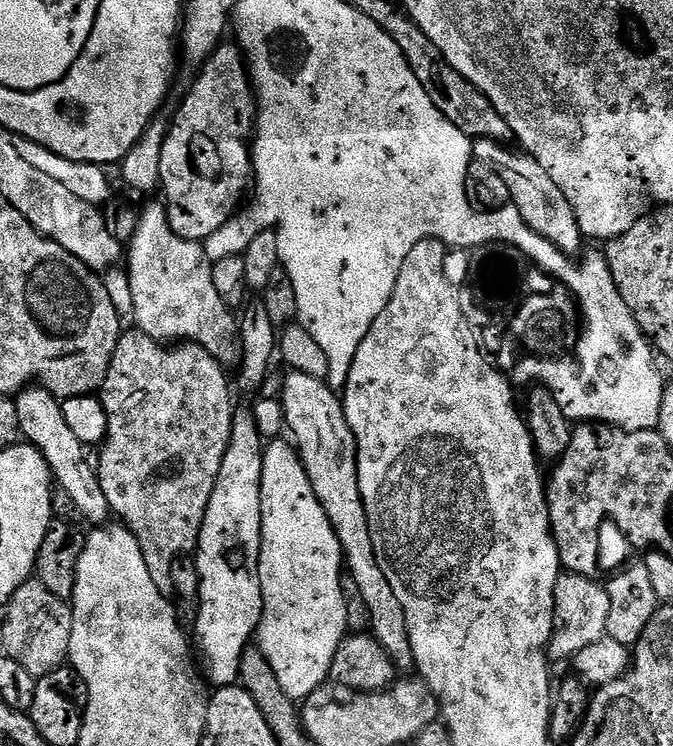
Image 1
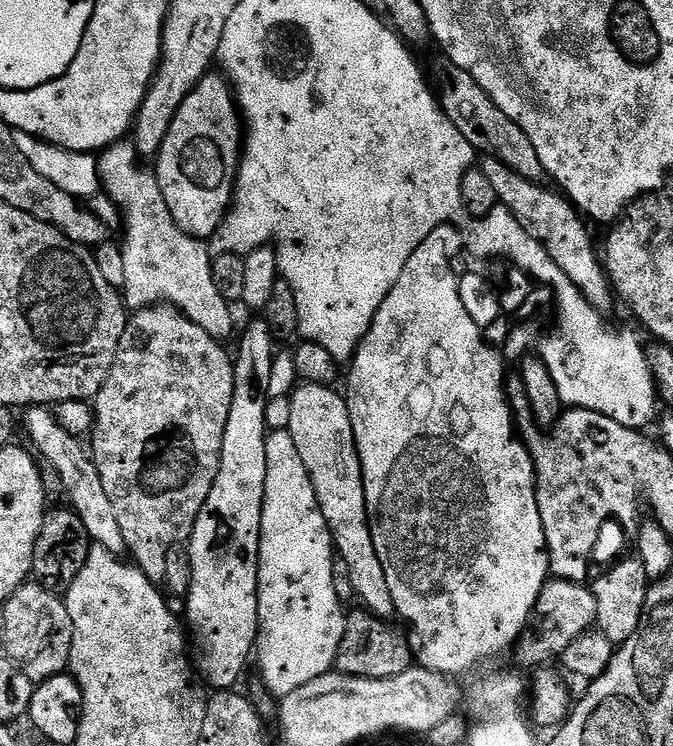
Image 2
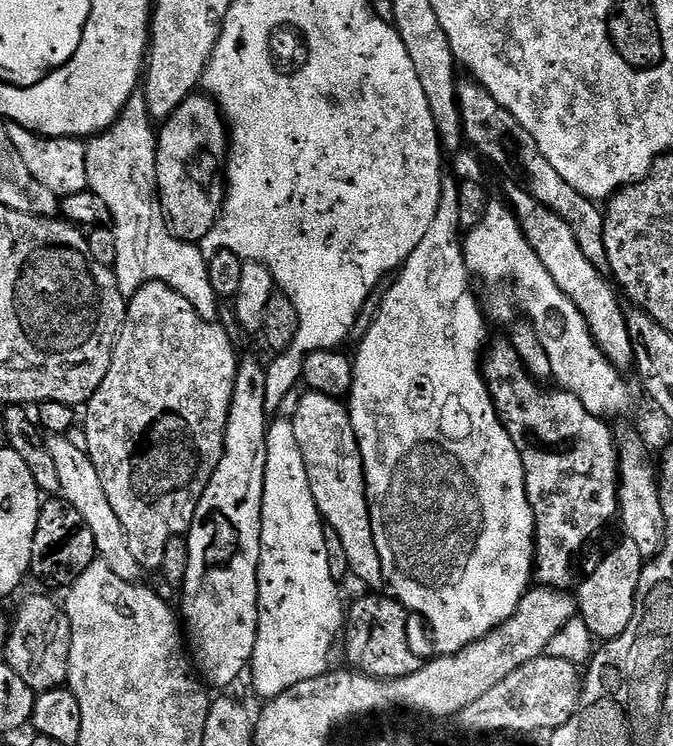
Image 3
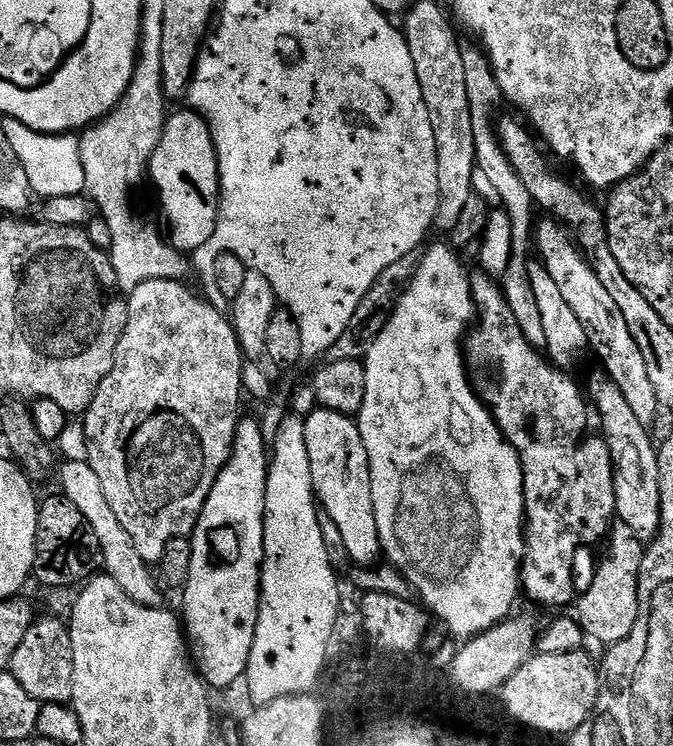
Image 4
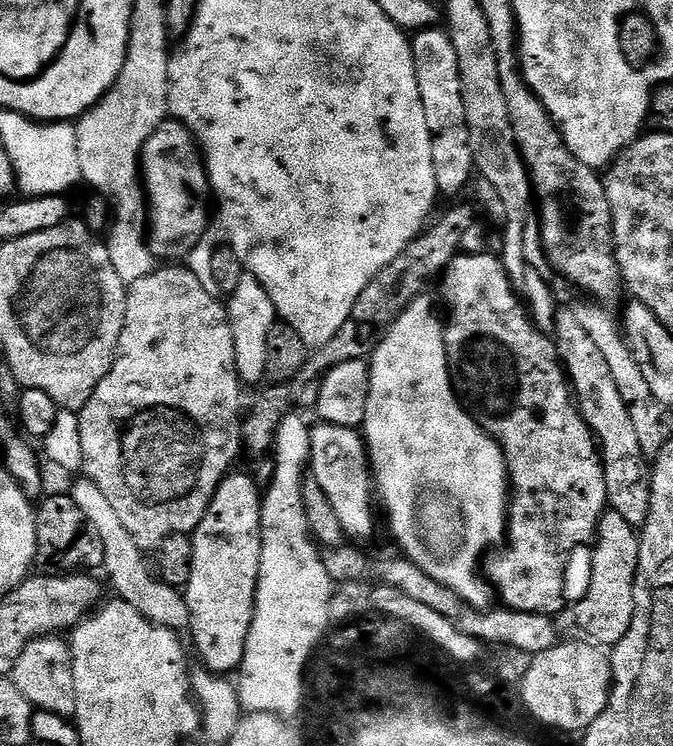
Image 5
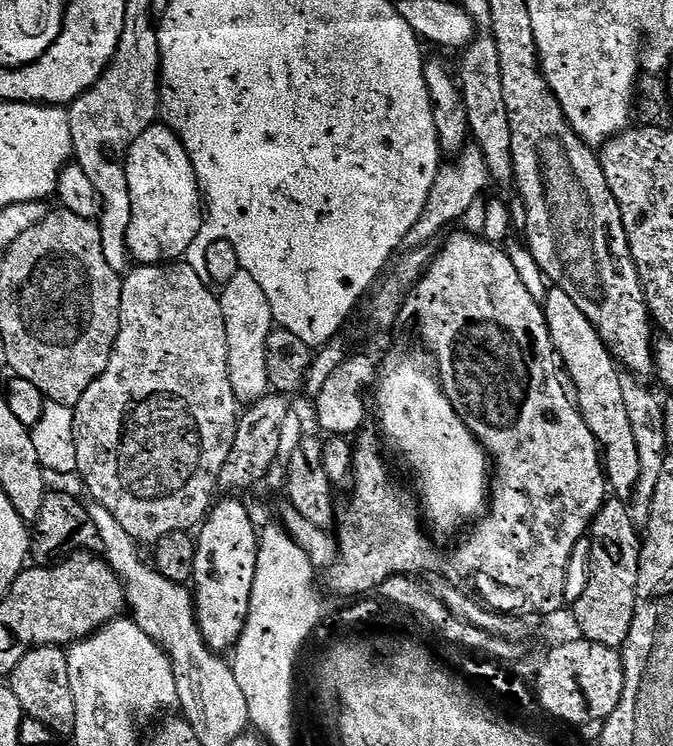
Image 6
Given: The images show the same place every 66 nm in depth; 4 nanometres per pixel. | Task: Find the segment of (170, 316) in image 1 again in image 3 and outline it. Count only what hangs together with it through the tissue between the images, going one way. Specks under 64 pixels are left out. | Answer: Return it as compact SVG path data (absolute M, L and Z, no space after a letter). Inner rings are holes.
M137 94L131 96L128 105L124 108L124 113L107 132L91 137L86 144L88 187L94 194L98 194L98 198L102 198L102 202L106 202L106 207L110 209L112 215L110 227L114 234L114 243L118 246L118 258L114 269L118 286L126 298L131 298L144 284L165 284L178 290L178 294L182 294L182 298L186 298L186 302L190 302L204 320L215 321L218 298L214 294L214 286L210 286L208 260L205 253L197 245L177 238L170 227L164 205L160 202L156 169L157 139L157 125L153 121L143 95Z

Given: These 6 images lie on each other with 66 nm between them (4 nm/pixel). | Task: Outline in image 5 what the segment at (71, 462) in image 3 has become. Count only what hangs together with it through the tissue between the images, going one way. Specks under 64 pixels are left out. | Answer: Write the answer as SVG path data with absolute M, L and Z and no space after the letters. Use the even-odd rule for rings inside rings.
M80 478L80 481L70 489L70 495L74 502L78 502L82 514L86 514L86 518L92 523L92 529L98 534L98 538L102 538L104 547L102 568L103 571L108 571L108 576L116 587L115 595L130 606L134 606L134 610L138 610L145 618L162 625L163 628L187 629L190 624L187 599L172 585L164 583L159 575L154 574L153 569L152 572L148 569L148 564L144 561L145 553L134 542L130 530L122 526L122 521L118 519L114 506L110 506L106 494L98 490L94 481Z

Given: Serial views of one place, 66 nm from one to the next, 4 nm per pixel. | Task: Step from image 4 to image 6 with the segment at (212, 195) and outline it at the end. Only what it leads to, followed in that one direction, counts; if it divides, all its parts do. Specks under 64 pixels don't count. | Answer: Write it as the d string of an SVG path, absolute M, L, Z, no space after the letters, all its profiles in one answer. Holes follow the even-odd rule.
M157 122L143 132L132 144L126 161L128 169L128 189L132 195L132 219L126 232L126 248L133 257L140 259L141 265L176 262L196 244L204 224L206 228L206 200L202 195L202 185L192 165L192 155L180 141L180 136L163 123Z

